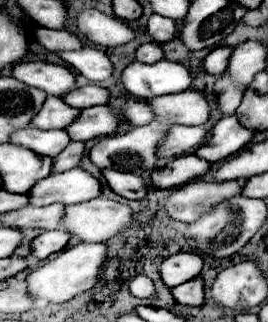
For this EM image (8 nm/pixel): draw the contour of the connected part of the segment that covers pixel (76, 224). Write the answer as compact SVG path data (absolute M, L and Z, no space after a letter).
M96 197L78 205L66 207L64 229L84 243L106 243L132 225L130 207Z

